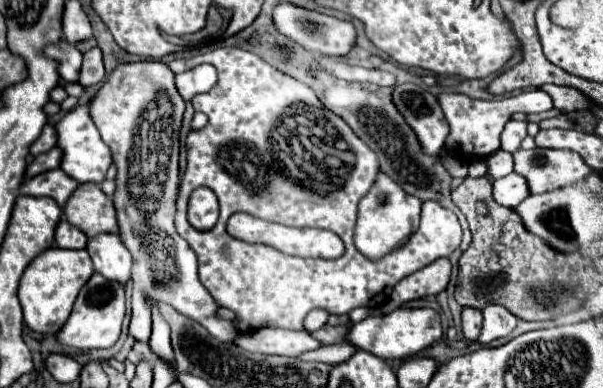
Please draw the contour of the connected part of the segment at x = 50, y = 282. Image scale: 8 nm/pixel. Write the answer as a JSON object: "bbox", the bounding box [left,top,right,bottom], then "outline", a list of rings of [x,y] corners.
{"bbox":[18,246,92,334],"outline":[[[52,246],[38,258],[34,258],[32,264],[24,270],[18,288],[26,326],[40,334],[56,334],[66,324],[76,296],[80,288],[88,282],[92,272],[92,260],[86,250],[62,250]]]}

